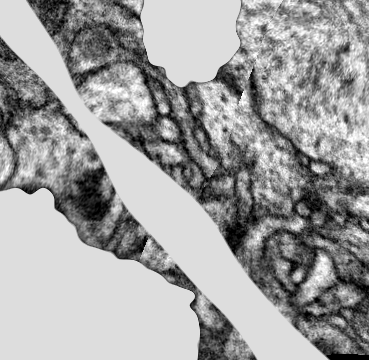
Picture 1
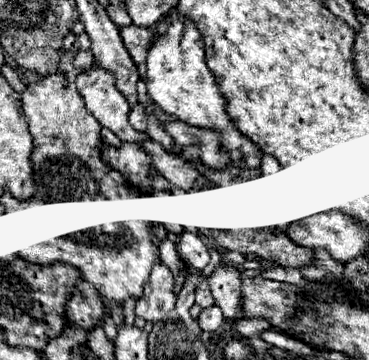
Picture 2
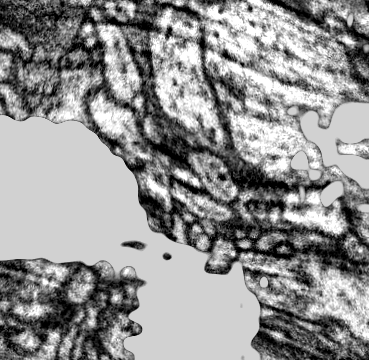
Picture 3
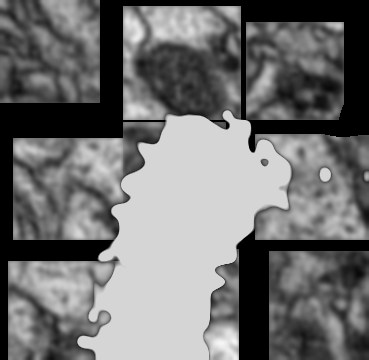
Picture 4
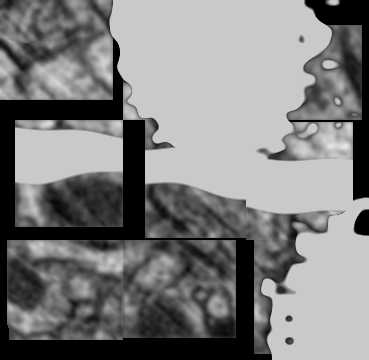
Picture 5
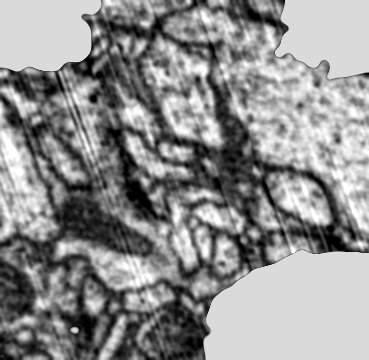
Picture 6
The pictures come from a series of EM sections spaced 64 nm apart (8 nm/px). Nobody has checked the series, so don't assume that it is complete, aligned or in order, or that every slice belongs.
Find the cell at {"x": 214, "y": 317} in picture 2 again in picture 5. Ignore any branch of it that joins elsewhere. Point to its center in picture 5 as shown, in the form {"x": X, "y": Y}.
{"x": 217, "y": 305}

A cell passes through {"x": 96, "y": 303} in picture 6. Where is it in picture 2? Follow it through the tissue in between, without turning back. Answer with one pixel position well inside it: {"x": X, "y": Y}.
{"x": 88, "y": 310}

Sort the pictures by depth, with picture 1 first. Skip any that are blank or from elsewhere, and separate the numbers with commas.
1, 4, 5, 2, 3, 6

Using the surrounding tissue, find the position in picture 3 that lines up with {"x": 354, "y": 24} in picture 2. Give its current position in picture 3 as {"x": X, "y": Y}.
{"x": 343, "y": 40}

